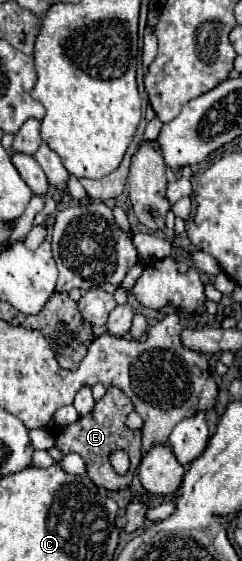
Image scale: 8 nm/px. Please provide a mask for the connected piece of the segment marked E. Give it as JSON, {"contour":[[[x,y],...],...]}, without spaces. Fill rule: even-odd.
{"contour":[[[108,388],[104,398],[96,402],[92,414],[86,414],[84,418],[78,418],[74,424],[68,424],[58,430],[56,448],[62,454],[70,454],[70,452],[80,454],[86,462],[86,474],[88,474],[88,478],[92,478],[92,482],[96,482],[96,486],[102,486],[106,490],[122,490],[132,482],[132,478],[138,470],[138,464],[142,460],[140,430],[130,430],[126,426],[126,416],[132,410],[134,410],[134,406],[124,392],[120,392],[118,388]],[[114,450],[124,450],[130,456],[130,470],[124,476],[116,474],[110,464],[110,454]]]}

